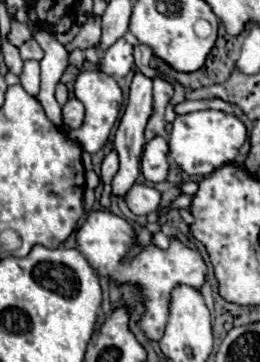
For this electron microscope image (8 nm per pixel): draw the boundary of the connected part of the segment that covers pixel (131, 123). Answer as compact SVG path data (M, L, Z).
M142 73L134 75L134 81L130 85L130 97L128 97L128 105L126 111L120 119L120 125L116 129L116 139L114 139L114 151L118 153L120 159L120 169L112 179L112 193L116 197L126 197L126 193L132 189L132 185L136 183L138 175L140 175L140 155L142 149L146 145L146 135L144 129L150 121L150 117L154 115L154 93L152 93L152 79L144 77Z

